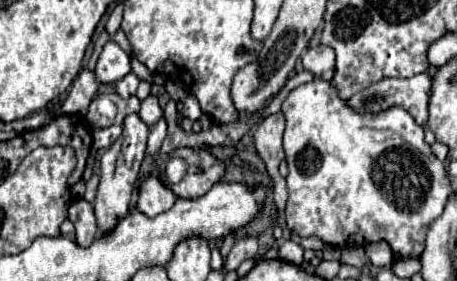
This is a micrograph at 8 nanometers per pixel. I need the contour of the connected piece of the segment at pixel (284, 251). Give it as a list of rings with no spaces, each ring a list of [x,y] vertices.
[[[291,239],[285,241],[281,245],[281,259],[287,263],[293,263],[293,265],[301,265],[303,263],[303,247]]]

